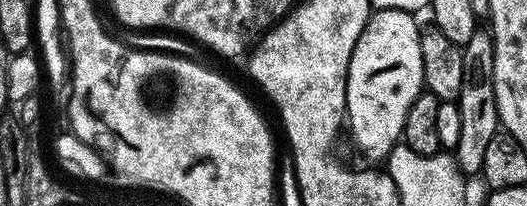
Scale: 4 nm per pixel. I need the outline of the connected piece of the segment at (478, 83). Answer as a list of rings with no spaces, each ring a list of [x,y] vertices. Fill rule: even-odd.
[[[477,29],[469,41],[462,44],[463,76],[459,90],[459,112],[461,113],[461,141],[453,148],[453,156],[457,160],[464,176],[475,177],[483,168],[485,149],[489,149],[489,141],[500,130],[497,97],[494,93],[494,37],[490,30]]]

